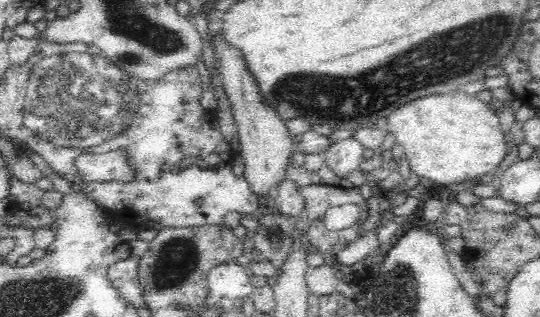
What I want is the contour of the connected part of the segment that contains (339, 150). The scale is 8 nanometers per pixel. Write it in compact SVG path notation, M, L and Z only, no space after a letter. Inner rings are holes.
M354 137L342 139L332 144L324 153L325 164L339 178L344 178L352 171L359 170L364 161L365 148Z

